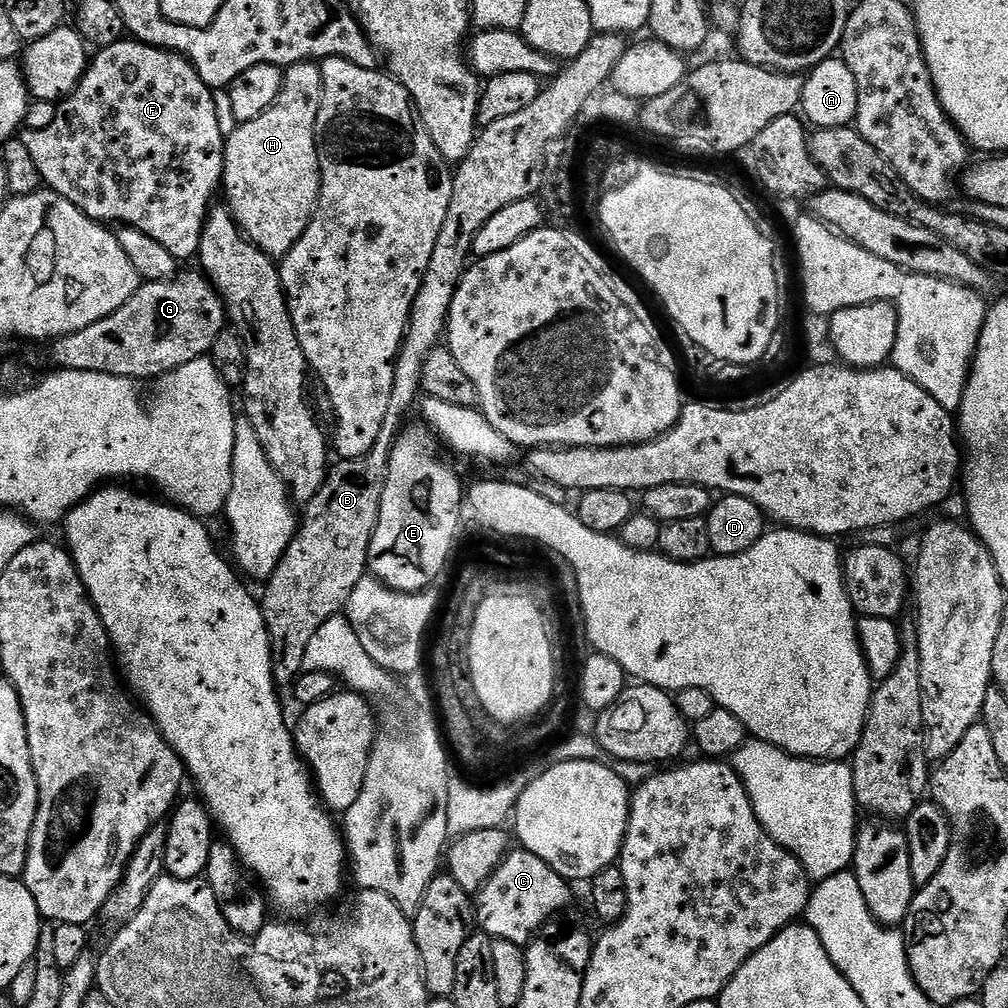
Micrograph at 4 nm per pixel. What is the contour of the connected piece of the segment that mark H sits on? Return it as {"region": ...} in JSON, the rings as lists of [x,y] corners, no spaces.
{"region":[[[319,63],[292,64],[284,69],[284,85],[274,106],[254,122],[237,124],[224,141],[226,207],[245,236],[273,258],[283,258],[306,234],[320,203],[316,119],[323,93]]]}

